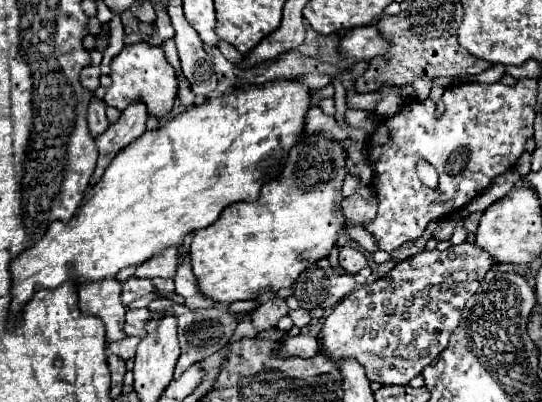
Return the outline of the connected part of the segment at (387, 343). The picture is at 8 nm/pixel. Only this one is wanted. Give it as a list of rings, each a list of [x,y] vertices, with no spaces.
[[[469,242],[451,246],[445,252],[423,250],[395,264],[395,268],[383,278],[353,290],[345,300],[341,300],[323,322],[323,344],[333,360],[345,356],[357,358],[365,366],[371,382],[383,386],[407,386],[411,378],[419,376],[421,370],[447,348],[451,332],[461,322],[461,310],[465,308],[465,302],[477,292],[481,280],[493,264],[495,262],[489,252]]]

